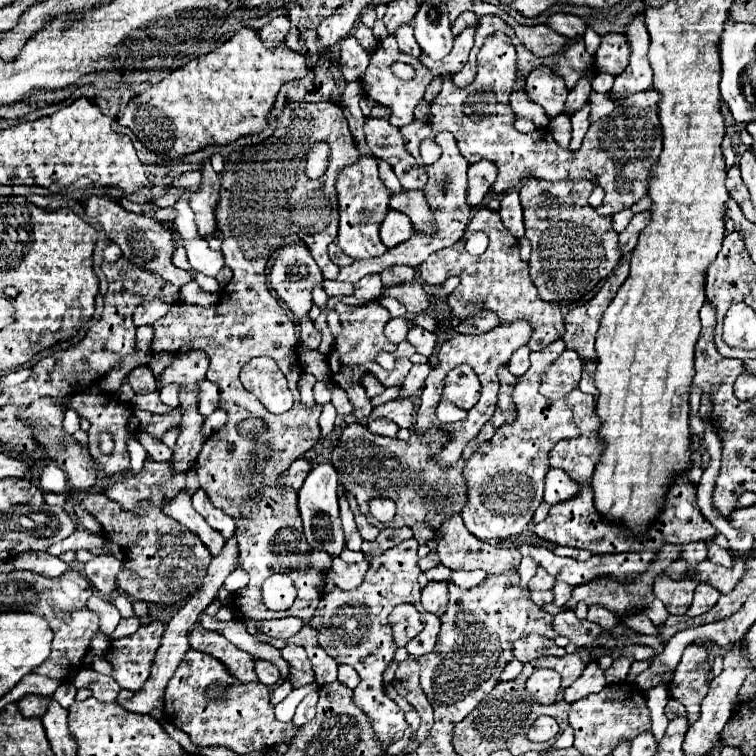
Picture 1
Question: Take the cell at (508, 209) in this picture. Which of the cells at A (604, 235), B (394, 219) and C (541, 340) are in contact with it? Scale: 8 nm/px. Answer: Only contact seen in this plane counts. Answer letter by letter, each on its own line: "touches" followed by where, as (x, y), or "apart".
A: touches (522, 213)
B: apart
C: touches (506, 227)

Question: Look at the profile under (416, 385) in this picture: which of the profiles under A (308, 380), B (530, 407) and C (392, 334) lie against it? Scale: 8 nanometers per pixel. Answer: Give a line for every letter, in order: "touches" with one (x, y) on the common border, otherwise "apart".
A: apart
B: apart
C: apart

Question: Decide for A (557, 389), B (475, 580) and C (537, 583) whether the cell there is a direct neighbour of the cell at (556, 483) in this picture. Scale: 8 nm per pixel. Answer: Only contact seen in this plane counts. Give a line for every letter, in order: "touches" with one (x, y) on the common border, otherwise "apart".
A: apart
B: apart
C: apart

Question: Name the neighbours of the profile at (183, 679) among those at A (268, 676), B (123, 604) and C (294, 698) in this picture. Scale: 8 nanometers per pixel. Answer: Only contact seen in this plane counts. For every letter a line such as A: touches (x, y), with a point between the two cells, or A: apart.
A: touches (264, 683)
B: apart
C: touches (279, 719)

